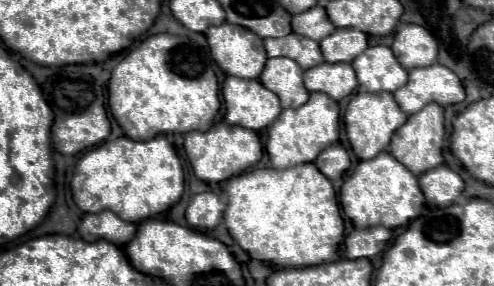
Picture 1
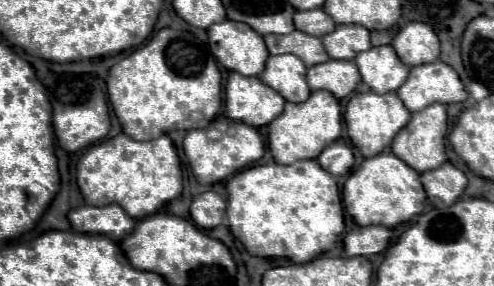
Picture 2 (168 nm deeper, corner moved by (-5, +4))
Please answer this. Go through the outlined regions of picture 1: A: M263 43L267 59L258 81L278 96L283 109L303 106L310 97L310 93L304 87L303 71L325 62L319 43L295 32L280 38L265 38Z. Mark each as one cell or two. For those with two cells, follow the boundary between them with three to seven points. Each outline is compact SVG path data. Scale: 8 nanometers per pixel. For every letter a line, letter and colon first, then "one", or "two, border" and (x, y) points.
A: two, border (267, 57), (291, 57), (303, 70)

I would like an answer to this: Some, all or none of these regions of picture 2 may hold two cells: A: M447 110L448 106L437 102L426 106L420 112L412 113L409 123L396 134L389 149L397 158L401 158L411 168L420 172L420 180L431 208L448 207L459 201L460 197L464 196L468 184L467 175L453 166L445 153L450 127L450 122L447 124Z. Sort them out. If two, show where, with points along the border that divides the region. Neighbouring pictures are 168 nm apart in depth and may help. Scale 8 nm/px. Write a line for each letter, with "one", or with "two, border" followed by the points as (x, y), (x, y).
A: two, border (447, 161), (433, 169), (420, 173)

